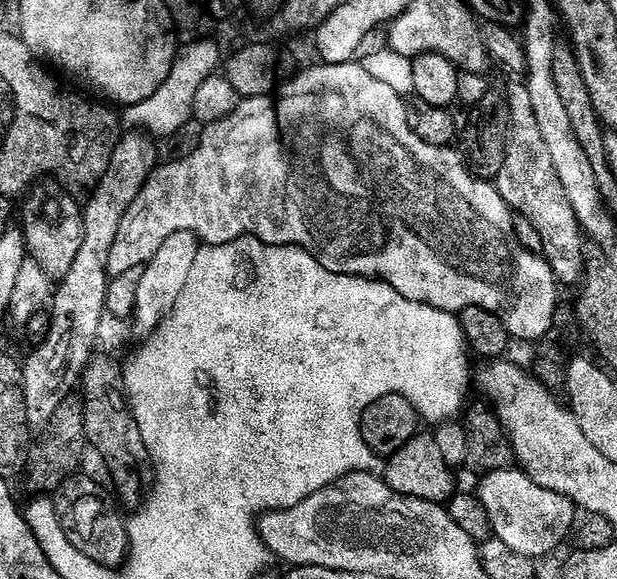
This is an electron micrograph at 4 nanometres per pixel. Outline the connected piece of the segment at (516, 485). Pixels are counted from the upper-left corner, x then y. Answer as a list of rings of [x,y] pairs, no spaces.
[[[516,466],[489,472],[481,480],[484,481],[480,484],[478,499],[488,515],[491,535],[504,542],[514,554],[541,558],[569,539],[578,509],[562,494],[538,486],[527,472]]]

